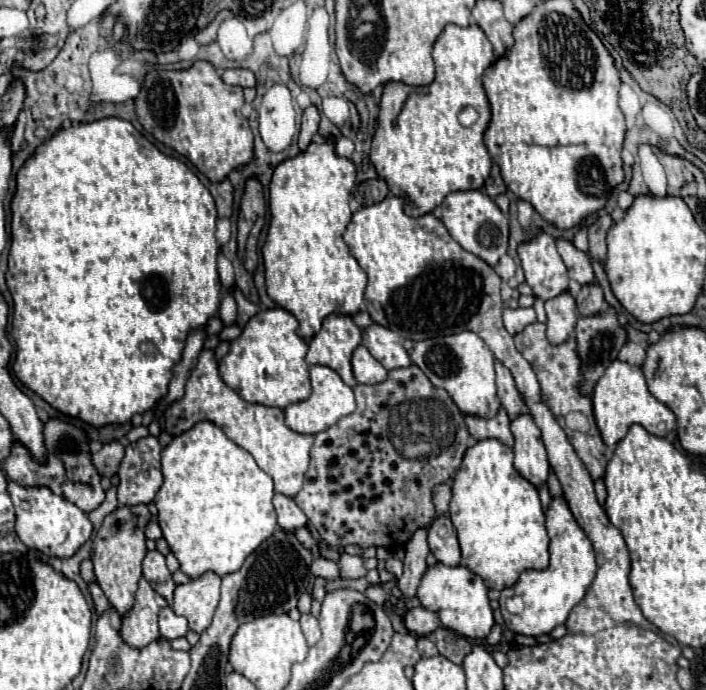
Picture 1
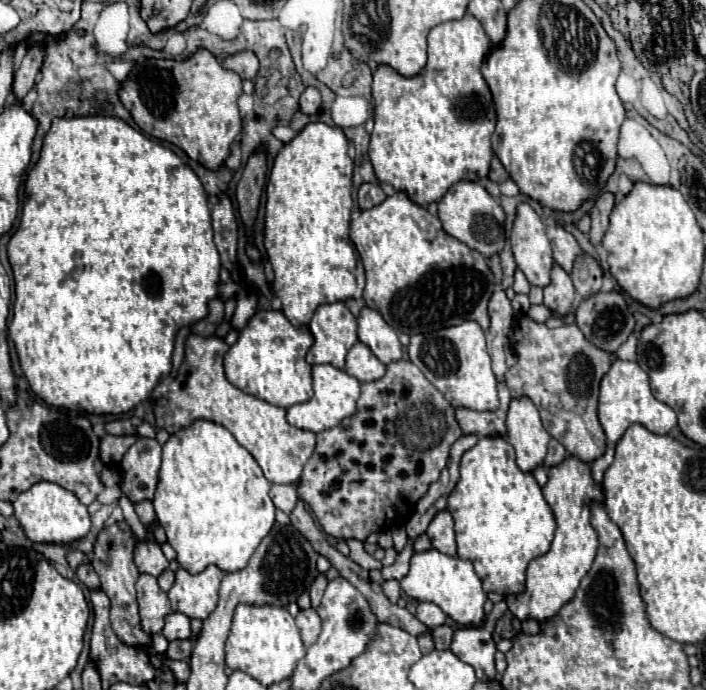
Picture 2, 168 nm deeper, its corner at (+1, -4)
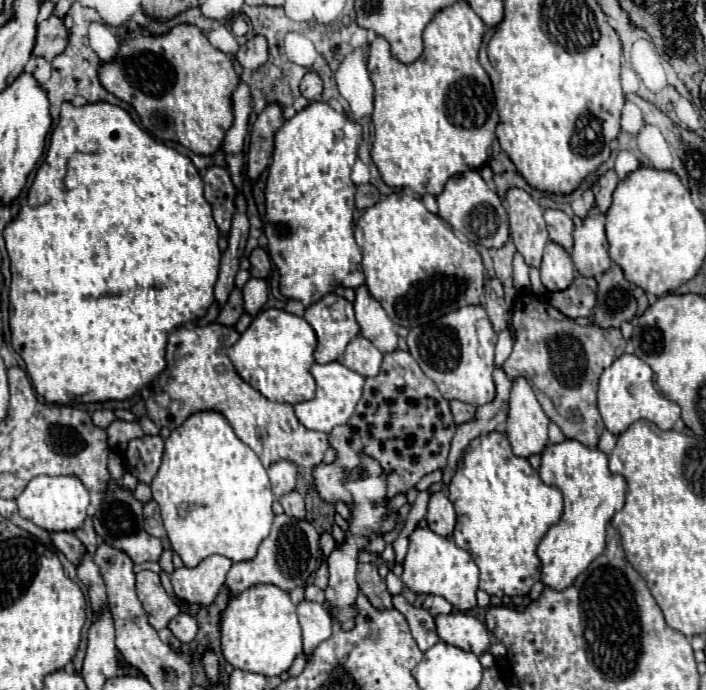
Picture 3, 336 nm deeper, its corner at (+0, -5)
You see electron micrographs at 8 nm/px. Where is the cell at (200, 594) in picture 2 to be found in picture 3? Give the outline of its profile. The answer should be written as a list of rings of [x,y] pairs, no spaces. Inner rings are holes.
[[[209,556],[195,568],[177,568],[171,574],[171,584],[177,598],[199,604],[211,606],[225,582],[225,576],[231,568],[231,560],[225,556]]]

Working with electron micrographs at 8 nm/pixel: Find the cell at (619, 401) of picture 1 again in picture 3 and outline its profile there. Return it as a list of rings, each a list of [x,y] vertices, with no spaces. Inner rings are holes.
[[[623,354],[621,358],[617,358],[601,374],[599,412],[601,412],[601,418],[605,422],[605,428],[615,436],[623,434],[623,430],[627,430],[635,420],[641,420],[641,418],[655,422],[661,430],[671,430],[681,416],[681,408],[675,402],[663,398],[655,390],[651,368],[643,360],[639,360],[637,356],[631,356],[631,354]]]

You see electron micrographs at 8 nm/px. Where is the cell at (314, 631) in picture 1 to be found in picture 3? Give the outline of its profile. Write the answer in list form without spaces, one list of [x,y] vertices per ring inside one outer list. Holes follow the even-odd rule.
[[[303,600],[297,606],[297,618],[303,630],[303,652],[311,654],[323,640],[331,636],[331,616],[323,604]]]

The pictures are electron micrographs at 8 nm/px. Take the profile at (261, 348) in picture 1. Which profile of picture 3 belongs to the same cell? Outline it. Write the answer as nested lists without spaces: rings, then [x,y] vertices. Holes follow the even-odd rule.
[[[269,308],[253,318],[251,326],[227,350],[227,354],[237,374],[267,400],[299,404],[315,396],[315,380],[309,372],[313,366],[315,346],[315,330],[311,330],[305,318]]]

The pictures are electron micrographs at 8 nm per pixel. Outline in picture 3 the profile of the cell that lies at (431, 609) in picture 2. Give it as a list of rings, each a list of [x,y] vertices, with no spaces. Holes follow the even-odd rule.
[[[427,596],[423,602],[423,608],[431,614],[431,616],[439,616],[439,614],[451,614],[453,606],[441,598],[441,596]]]

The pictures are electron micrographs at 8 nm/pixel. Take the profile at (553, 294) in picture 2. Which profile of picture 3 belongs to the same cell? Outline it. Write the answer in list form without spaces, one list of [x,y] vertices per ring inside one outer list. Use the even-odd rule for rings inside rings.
[[[549,242],[545,248],[543,264],[541,264],[541,282],[547,290],[559,292],[567,290],[575,280],[575,268],[571,256],[555,242]]]

